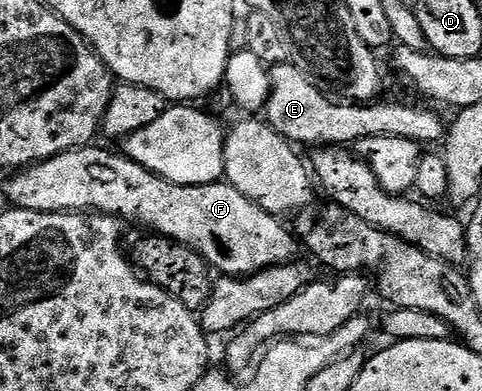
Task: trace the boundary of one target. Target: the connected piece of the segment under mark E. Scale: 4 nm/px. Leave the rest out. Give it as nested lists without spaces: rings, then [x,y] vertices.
[[[294,63],[276,65],[270,69],[270,97],[266,101],[264,117],[281,137],[309,147],[346,147],[363,137],[399,137],[426,145],[428,141],[441,142],[448,132],[447,122],[442,122],[440,114],[418,105],[343,103],[330,97],[325,97]]]

